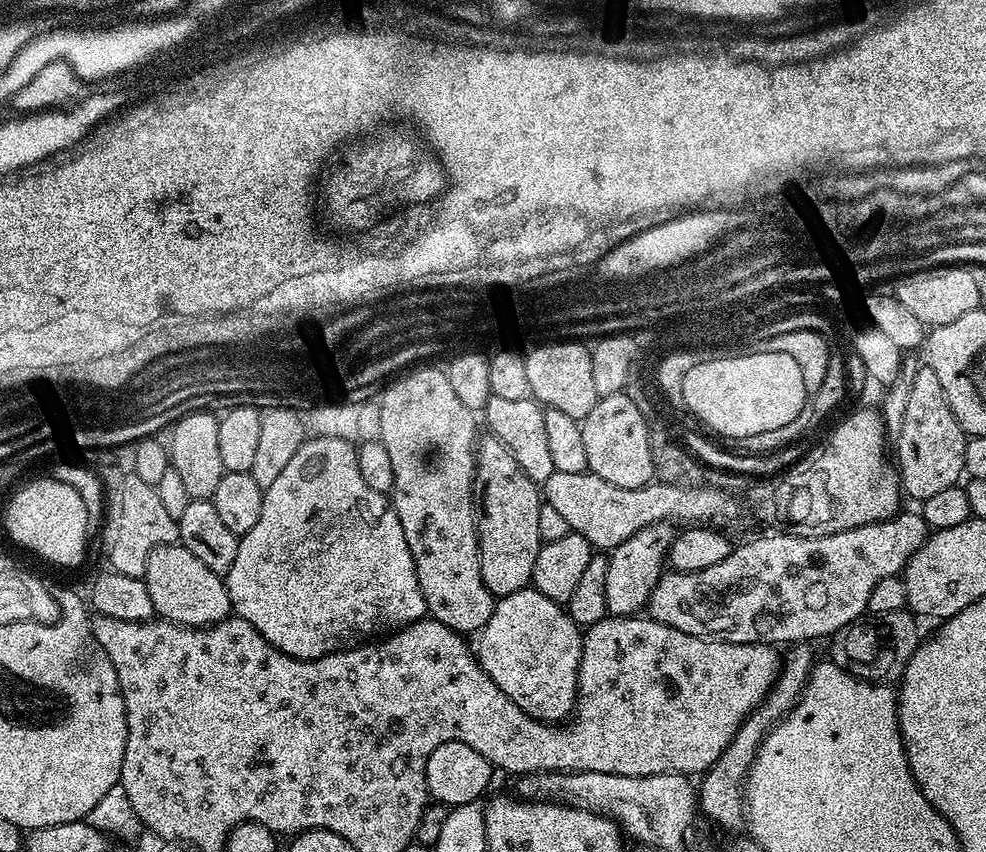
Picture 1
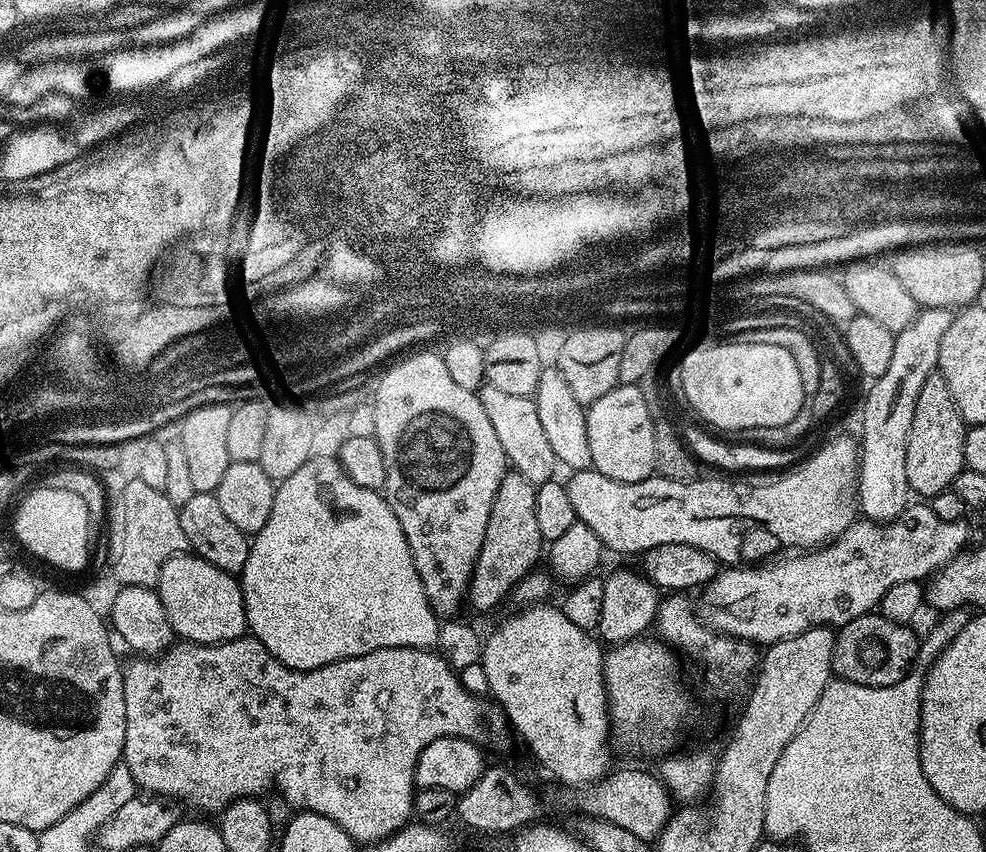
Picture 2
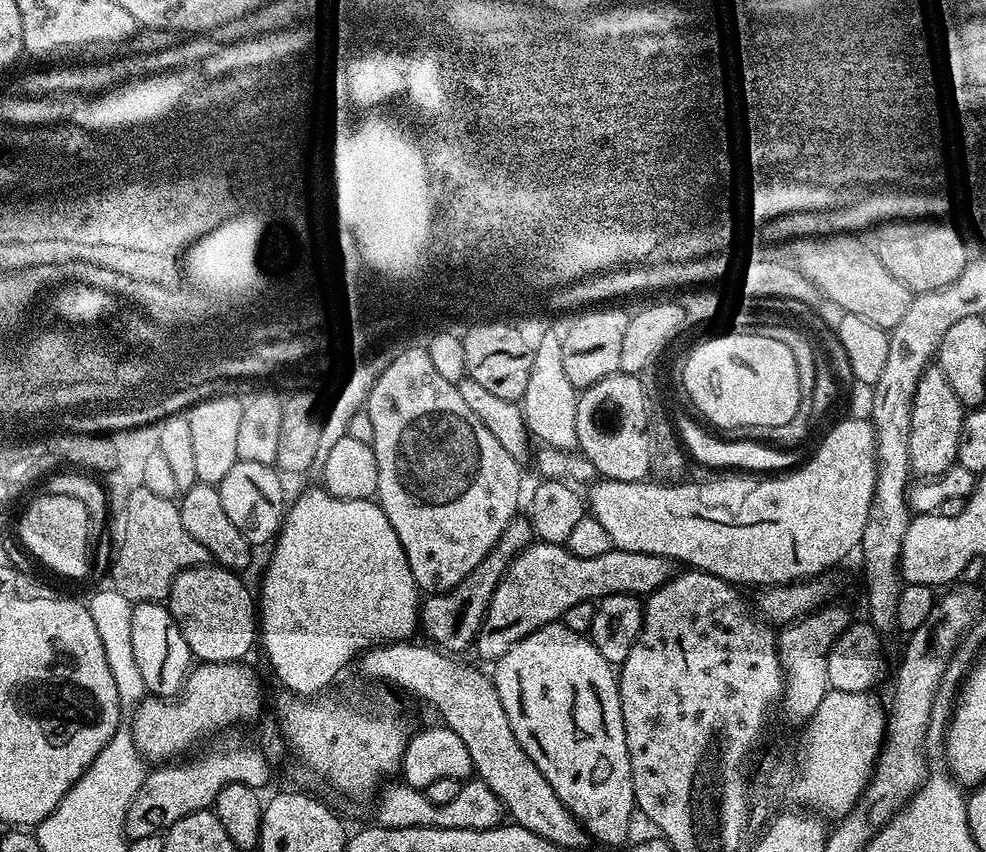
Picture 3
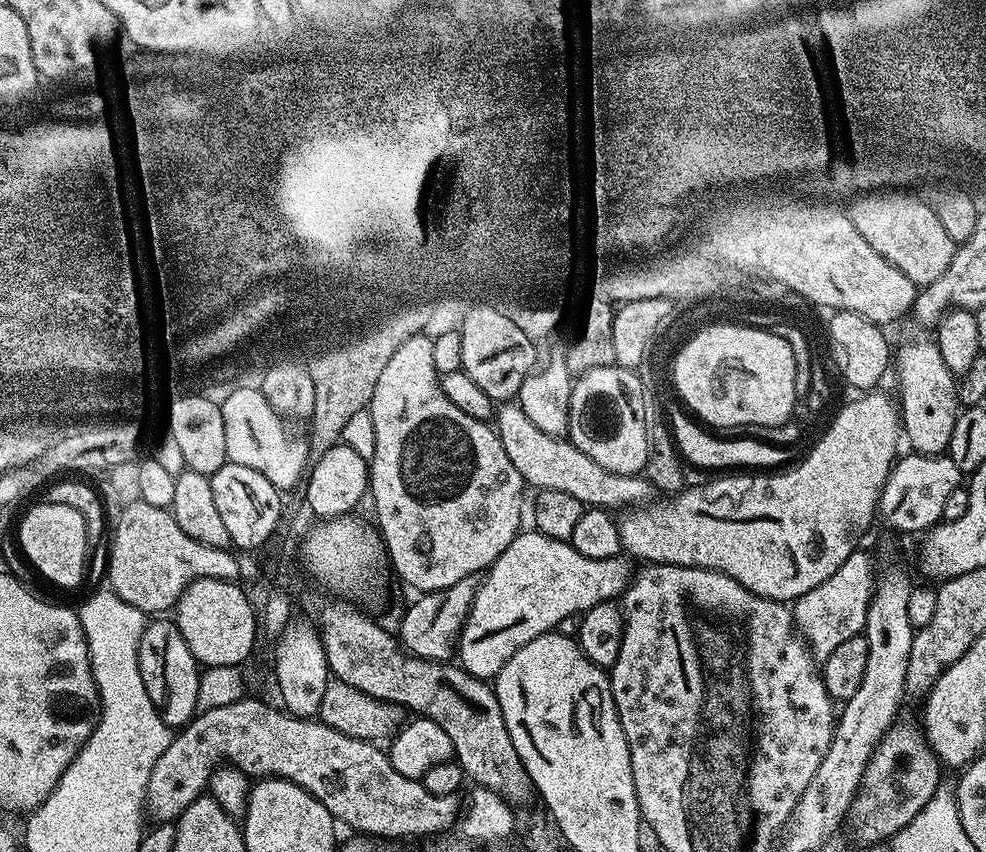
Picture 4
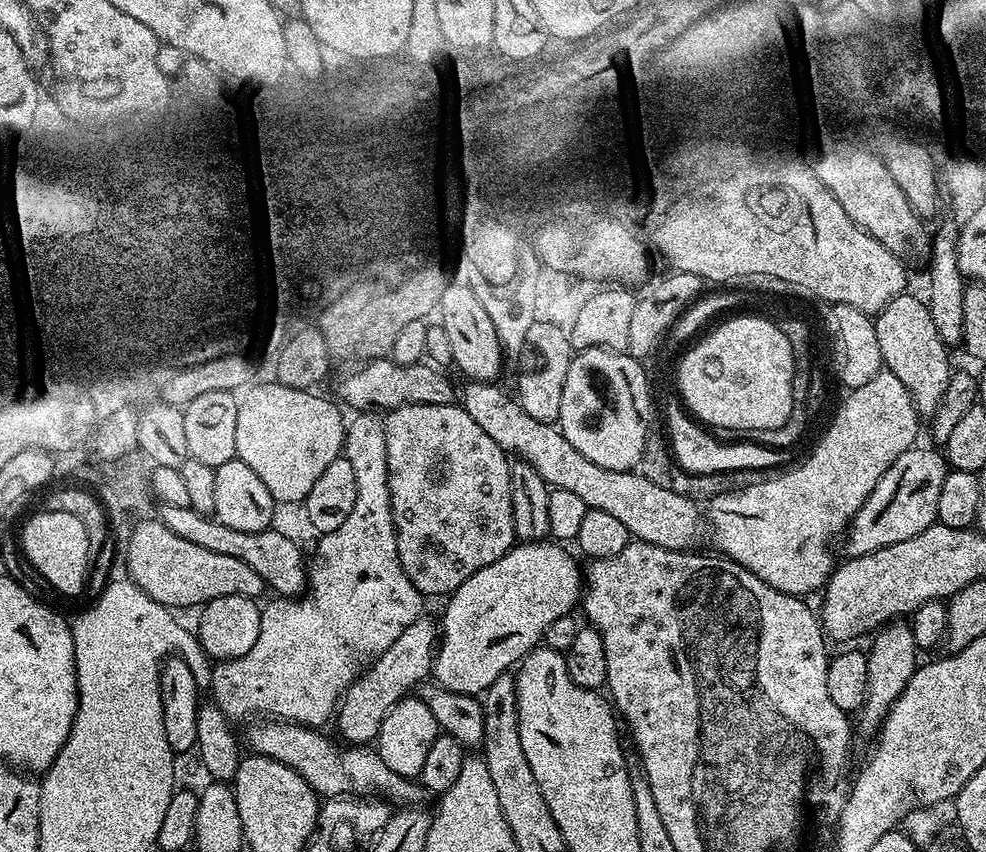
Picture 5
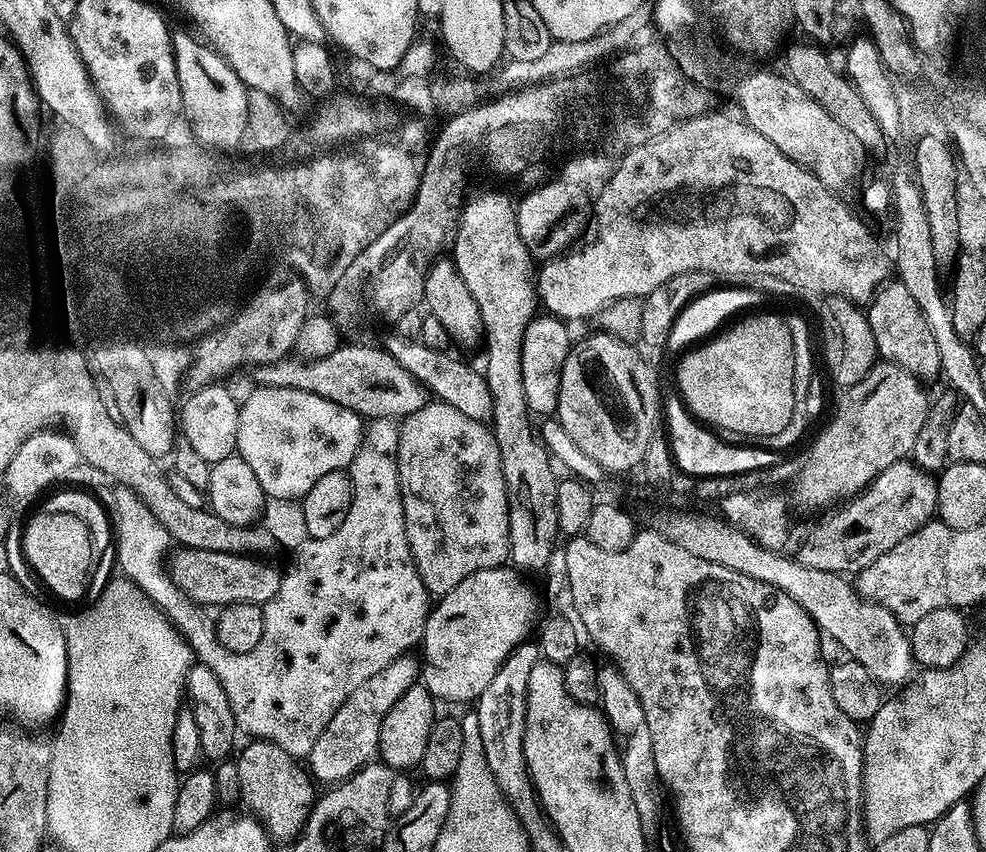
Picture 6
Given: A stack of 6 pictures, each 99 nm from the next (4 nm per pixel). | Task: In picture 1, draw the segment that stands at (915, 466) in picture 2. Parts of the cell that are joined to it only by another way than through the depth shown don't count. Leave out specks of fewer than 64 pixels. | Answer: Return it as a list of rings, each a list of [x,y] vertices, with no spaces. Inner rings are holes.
[[[923,366],[911,377],[910,402],[906,402],[906,418],[902,422],[896,439],[894,460],[903,491],[922,502],[946,490],[946,486],[957,483],[965,475],[964,442],[966,434],[958,426],[948,405],[942,382],[931,366]]]

